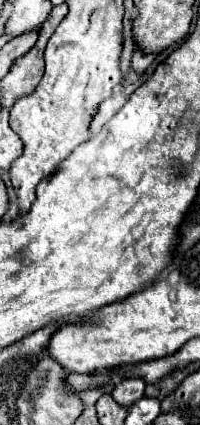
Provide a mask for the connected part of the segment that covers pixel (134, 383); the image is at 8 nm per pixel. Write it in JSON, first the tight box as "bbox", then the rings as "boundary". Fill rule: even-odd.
{"bbox":[110,377,146,407],"boundary":[[[124,377],[122,381],[116,383],[110,395],[114,397],[116,403],[130,407],[132,403],[144,397],[144,387],[146,387],[146,381],[142,377]]]}

